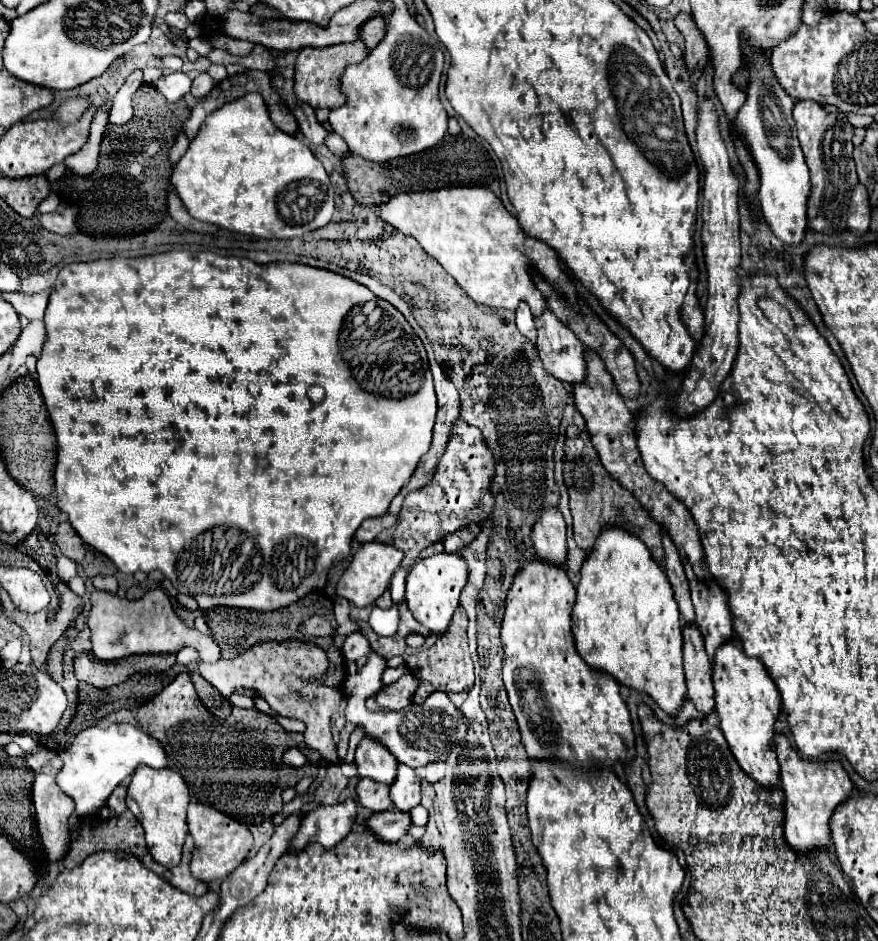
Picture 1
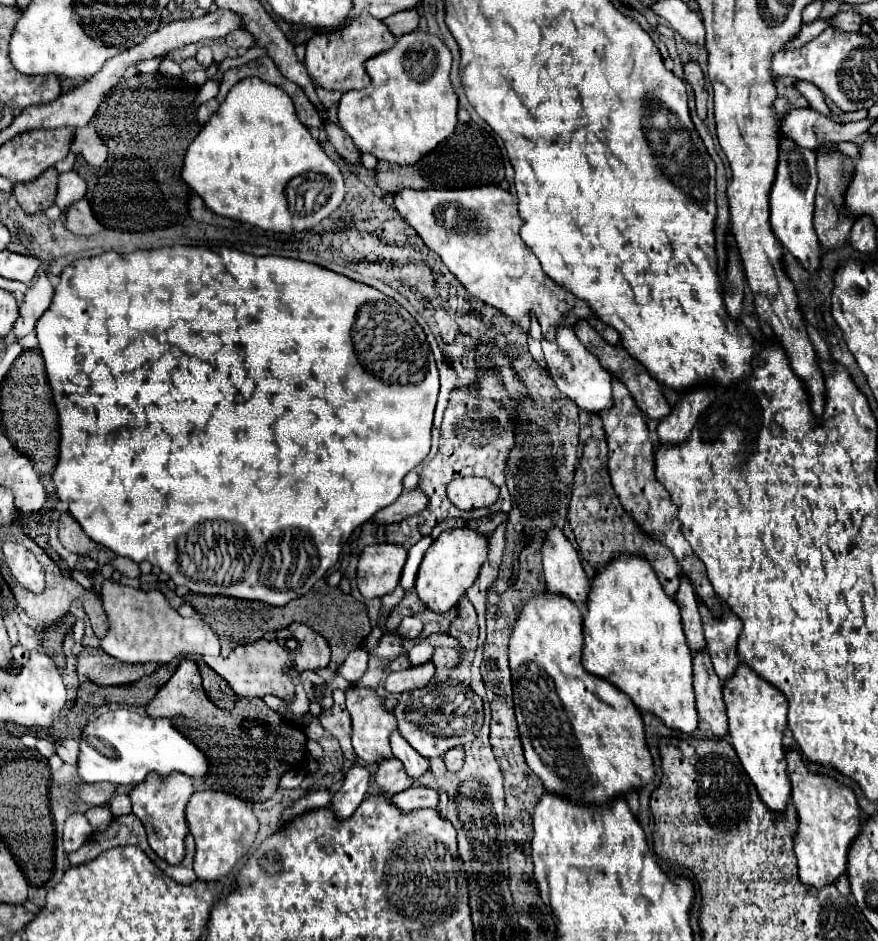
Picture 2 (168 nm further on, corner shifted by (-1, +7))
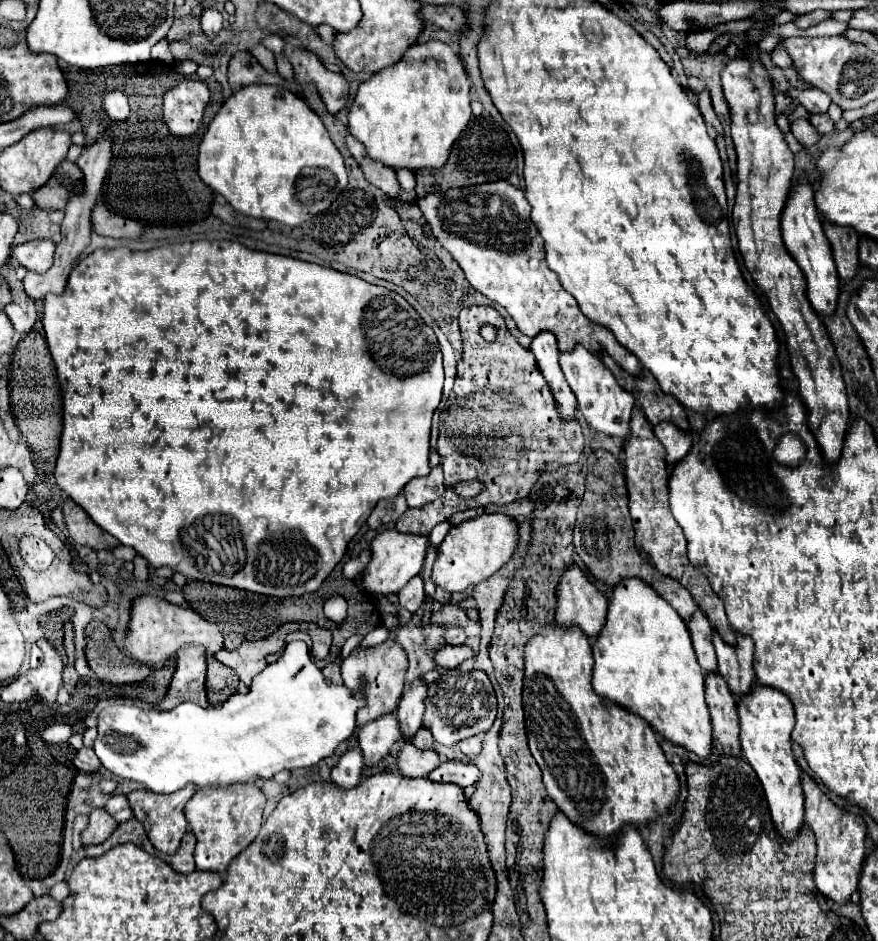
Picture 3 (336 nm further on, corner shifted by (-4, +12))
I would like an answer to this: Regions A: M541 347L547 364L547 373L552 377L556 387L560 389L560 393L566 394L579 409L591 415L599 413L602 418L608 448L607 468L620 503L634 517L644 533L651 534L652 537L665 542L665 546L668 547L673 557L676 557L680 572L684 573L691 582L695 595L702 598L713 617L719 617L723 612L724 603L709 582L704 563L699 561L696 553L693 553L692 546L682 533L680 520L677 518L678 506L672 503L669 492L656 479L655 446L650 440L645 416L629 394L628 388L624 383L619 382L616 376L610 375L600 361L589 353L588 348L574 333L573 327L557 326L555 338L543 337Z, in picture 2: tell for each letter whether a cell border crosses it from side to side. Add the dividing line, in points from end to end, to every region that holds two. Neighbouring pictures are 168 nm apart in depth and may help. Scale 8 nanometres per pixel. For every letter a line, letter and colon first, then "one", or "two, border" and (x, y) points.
A: two, border (611, 375), (612, 404), (599, 413)

